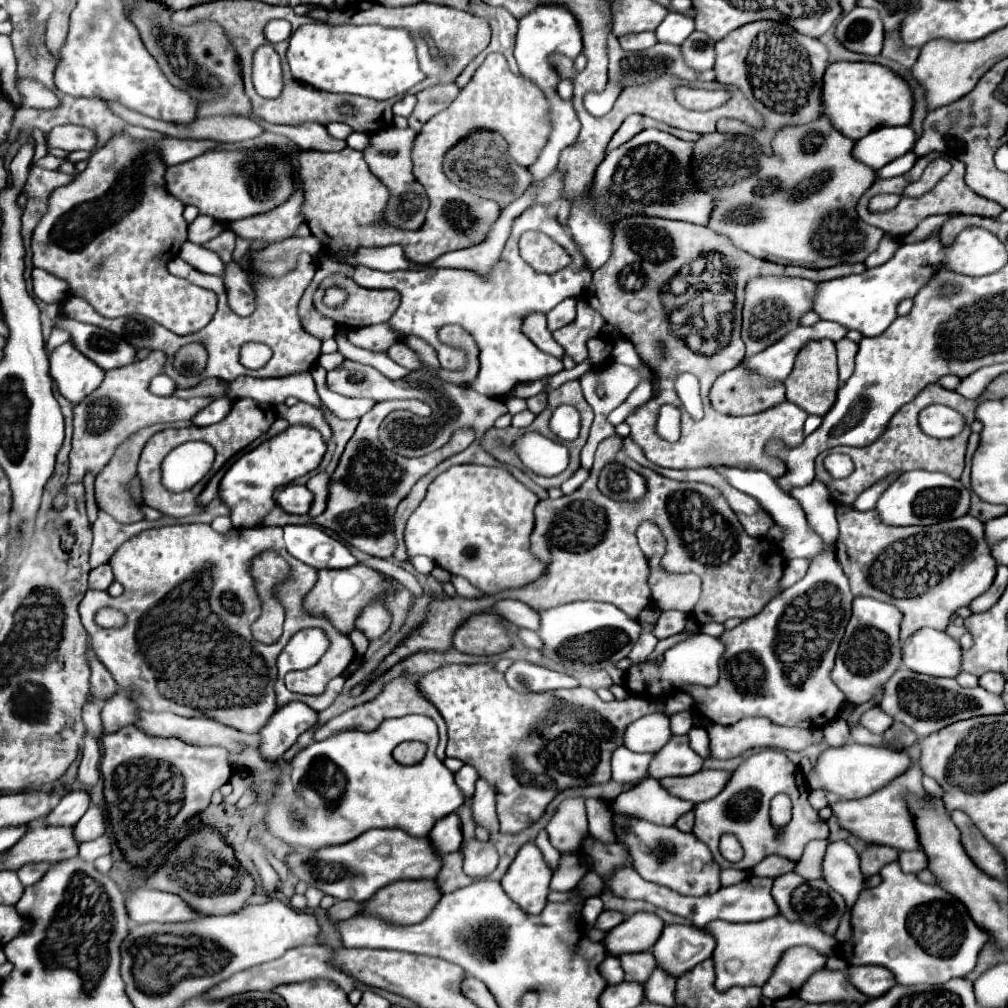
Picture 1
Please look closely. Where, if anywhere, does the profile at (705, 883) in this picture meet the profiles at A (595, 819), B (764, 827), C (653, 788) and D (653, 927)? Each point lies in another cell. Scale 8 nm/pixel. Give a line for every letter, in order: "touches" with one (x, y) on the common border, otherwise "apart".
A: touches (615, 831)
B: touches (708, 848)
C: touches (648, 821)
D: apart

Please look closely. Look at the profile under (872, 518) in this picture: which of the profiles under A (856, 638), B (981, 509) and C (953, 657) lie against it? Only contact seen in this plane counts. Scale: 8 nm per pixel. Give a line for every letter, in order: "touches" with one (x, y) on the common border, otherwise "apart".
A: touches (890, 604)
B: touches (975, 517)
C: touches (923, 628)

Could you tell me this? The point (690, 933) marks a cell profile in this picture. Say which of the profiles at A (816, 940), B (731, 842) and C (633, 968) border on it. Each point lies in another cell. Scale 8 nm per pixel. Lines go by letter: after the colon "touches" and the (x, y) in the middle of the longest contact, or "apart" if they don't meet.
A: touches (713, 940)
B: apart
C: touches (653, 958)

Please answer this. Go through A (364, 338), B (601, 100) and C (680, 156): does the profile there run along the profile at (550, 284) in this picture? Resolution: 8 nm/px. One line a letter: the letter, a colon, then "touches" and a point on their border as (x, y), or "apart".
A: touches (394, 330)
B: apart
C: touches (578, 249)

